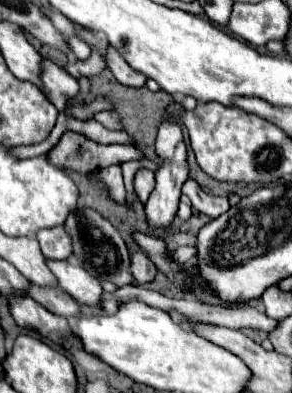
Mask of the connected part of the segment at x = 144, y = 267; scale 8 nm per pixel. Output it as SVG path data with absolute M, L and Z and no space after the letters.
M137 251L131 255L131 273L137 283L149 283L155 279L157 269L143 251Z

